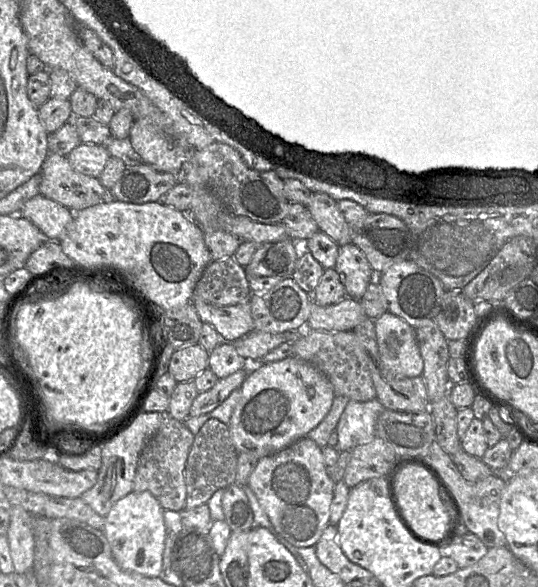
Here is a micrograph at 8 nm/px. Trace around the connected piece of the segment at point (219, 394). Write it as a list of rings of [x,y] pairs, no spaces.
[[[246,369],[239,370],[226,378],[219,379],[210,390],[199,393],[190,407],[189,417],[197,417],[214,410],[233,390],[241,387],[246,376]]]

